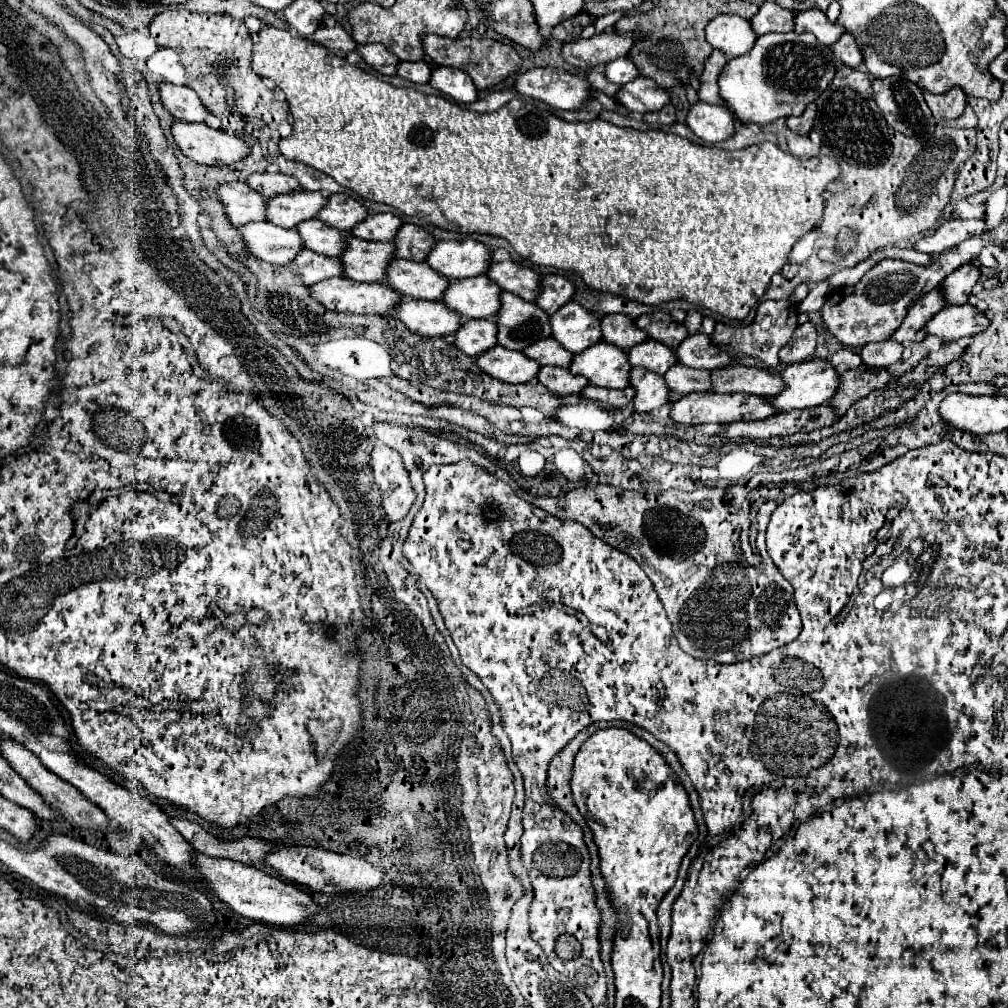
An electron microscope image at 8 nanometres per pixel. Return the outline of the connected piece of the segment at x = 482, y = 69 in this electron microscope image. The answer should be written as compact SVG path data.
M426 34L426 36L422 36L422 46L424 46L426 56L436 66L454 66L454 68L460 68L462 72L470 74L470 78L474 80L474 86L478 90L488 90L488 88L500 84L508 76L516 74L522 66L522 58L518 56L516 48L512 48L510 44L502 44L498 40L490 40L486 36L482 36L482 38L466 36L462 42L460 38L440 38L434 34Z

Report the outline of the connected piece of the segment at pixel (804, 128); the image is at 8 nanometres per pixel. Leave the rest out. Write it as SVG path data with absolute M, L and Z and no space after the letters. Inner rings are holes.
M810 104L802 116L796 116L796 118L792 116L792 118L788 118L788 120L786 120L786 126L788 126L792 132L804 136L804 134L808 134L808 132L812 130L814 116L816 116L816 104Z

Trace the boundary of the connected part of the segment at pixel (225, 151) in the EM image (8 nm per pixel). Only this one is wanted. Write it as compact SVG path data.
M174 120L170 132L180 152L198 164L226 166L248 156L248 146L240 138L228 136L222 130L214 130L204 122L186 124Z

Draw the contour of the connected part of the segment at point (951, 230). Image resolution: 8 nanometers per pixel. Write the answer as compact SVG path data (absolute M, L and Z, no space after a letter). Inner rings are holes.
M950 220L936 228L934 234L920 238L914 244L916 252L926 252L938 256L950 248L956 248L962 240L980 236L984 232L984 220Z

